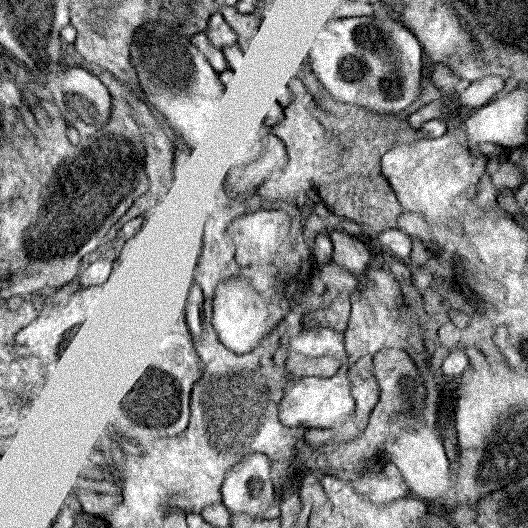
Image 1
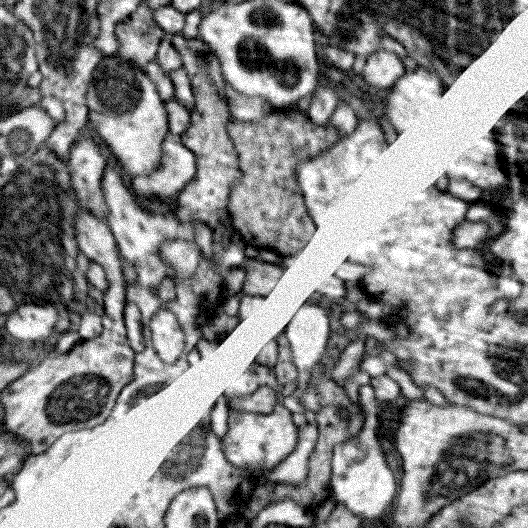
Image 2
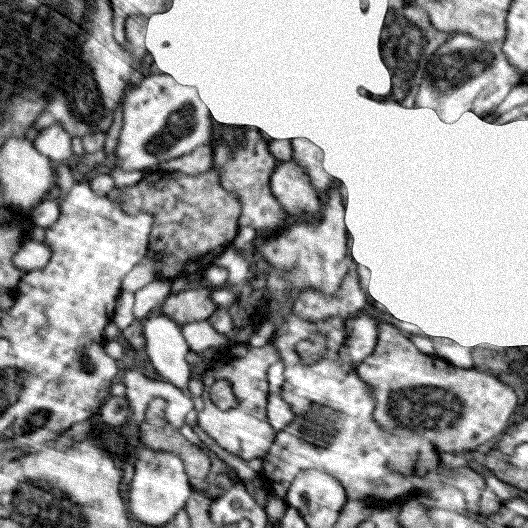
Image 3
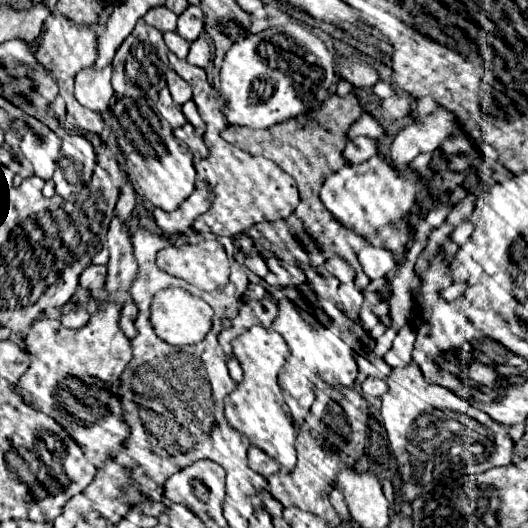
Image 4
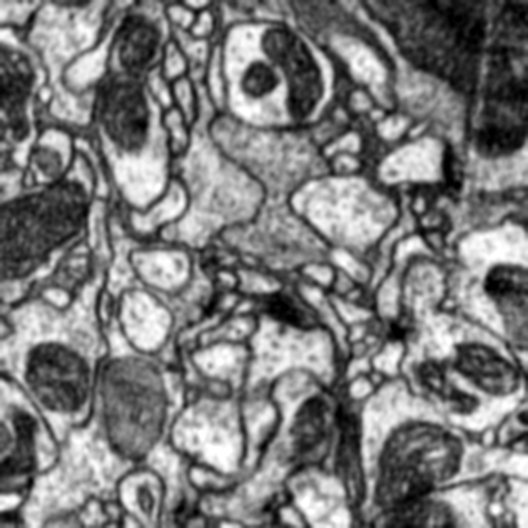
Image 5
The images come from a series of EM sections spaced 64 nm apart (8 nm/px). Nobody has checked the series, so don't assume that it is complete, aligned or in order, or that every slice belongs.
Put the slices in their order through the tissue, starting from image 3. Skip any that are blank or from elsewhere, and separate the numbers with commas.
3, 2, 1, 5, 4

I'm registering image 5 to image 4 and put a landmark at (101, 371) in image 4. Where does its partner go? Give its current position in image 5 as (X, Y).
(79, 351)

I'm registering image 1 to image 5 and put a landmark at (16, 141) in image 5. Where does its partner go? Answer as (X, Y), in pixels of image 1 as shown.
(43, 84)

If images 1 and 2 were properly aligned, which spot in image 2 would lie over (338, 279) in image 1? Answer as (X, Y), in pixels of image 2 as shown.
(249, 301)

